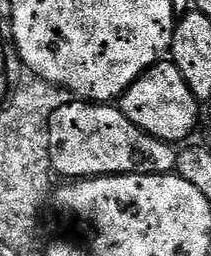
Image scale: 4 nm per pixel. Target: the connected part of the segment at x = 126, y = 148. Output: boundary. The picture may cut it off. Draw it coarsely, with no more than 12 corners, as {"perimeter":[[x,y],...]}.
{"perimeter":[[67,100],[50,118],[62,180],[168,174],[179,151],[117,105]]}

